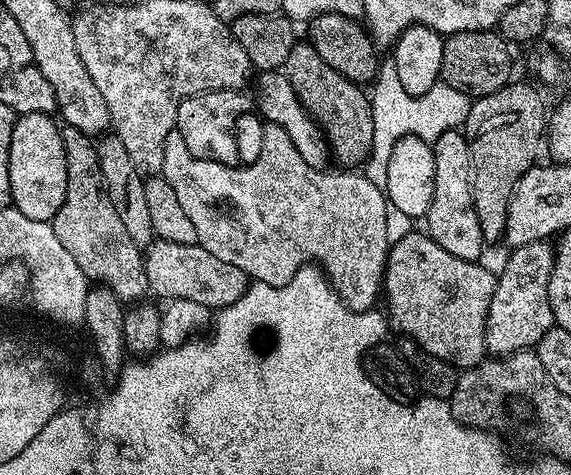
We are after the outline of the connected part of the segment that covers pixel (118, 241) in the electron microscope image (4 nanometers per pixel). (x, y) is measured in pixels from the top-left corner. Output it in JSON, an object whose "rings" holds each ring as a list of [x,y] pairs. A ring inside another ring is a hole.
{"rings":[[[61,127],[62,144],[66,146],[66,198],[58,206],[58,214],[50,221],[58,242],[70,250],[74,262],[82,266],[89,281],[109,288],[121,302],[140,302],[149,295],[144,253],[130,238],[130,233],[118,218],[102,182],[98,154],[93,137],[82,130]]]}

